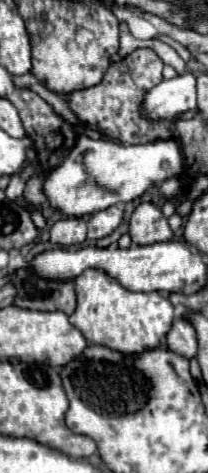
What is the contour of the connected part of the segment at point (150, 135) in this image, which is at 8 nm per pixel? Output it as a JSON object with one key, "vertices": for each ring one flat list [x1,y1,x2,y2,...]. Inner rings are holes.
{"vertices":[[137,49,131,55,127,55,123,61,113,63,99,85,69,93,67,103,81,123,85,123,87,127,99,131,103,137,109,137,113,141,121,141,125,145,139,145,157,139,167,139,173,135,171,131,173,121,149,121,139,115,143,95,163,79,161,71,163,71,163,61,155,55,155,51]]}

